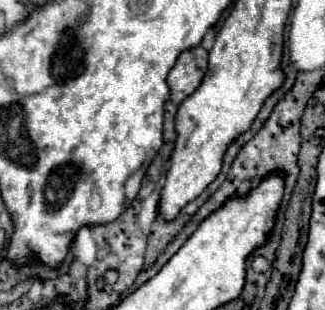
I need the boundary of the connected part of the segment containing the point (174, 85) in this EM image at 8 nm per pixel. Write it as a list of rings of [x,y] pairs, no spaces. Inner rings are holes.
[[[194,47],[184,51],[176,65],[168,73],[170,101],[180,105],[196,87],[200,87],[204,73],[208,71],[208,51],[204,47]]]

